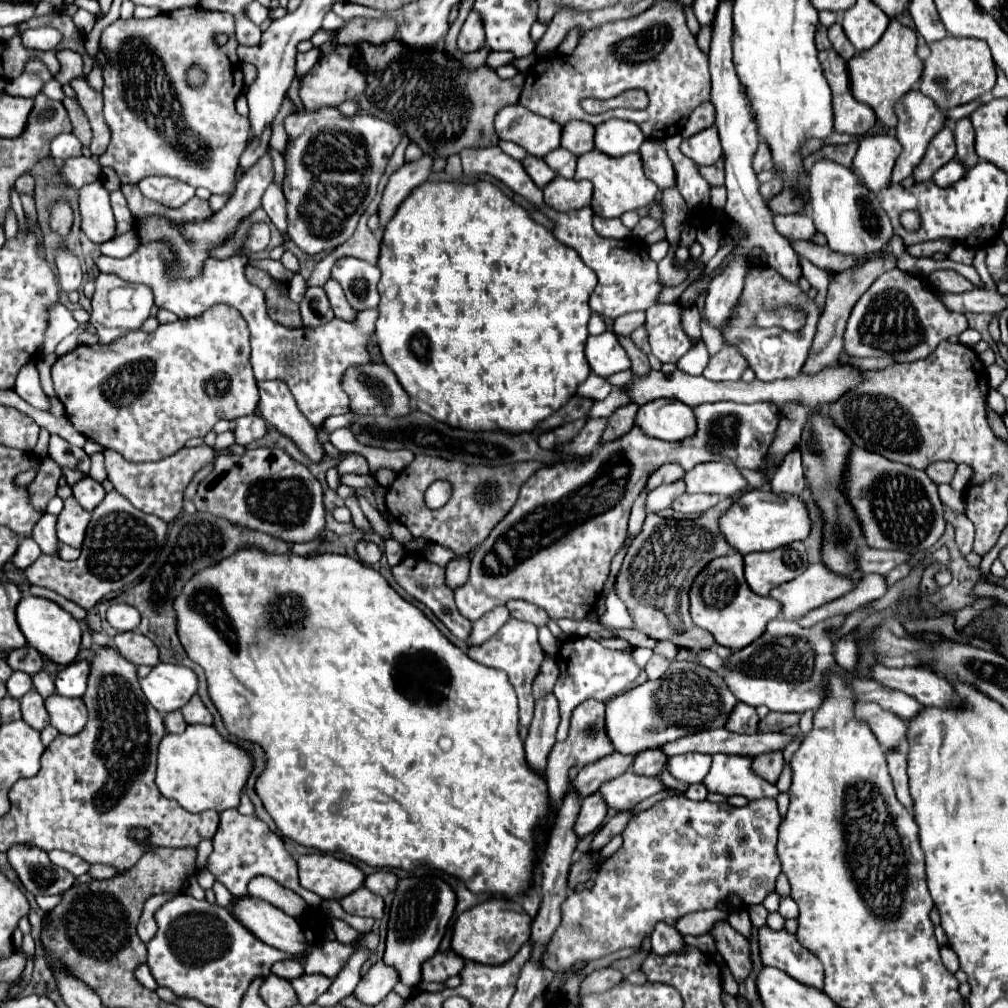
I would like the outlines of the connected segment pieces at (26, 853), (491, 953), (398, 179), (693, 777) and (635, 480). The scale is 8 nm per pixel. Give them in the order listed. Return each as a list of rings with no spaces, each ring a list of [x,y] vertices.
[[[24,843],[12,845],[10,851],[8,851],[8,861],[14,867],[14,871],[18,873],[26,891],[30,891],[32,895],[58,895],[58,893],[70,889],[72,883],[74,883],[74,875],[70,871],[62,869],[62,867],[56,867],[48,859],[48,853],[38,849],[38,847],[30,847],[30,845],[24,845]]]
[[[492,897],[458,915],[452,931],[452,951],[464,959],[484,965],[506,963],[530,939],[530,923],[532,919],[520,903],[504,897]]]
[[[424,153],[418,161],[404,163],[396,173],[390,175],[390,181],[384,189],[384,197],[380,201],[380,225],[384,229],[386,221],[396,213],[396,207],[408,197],[408,193],[418,187],[422,181],[426,181],[432,173],[432,157]]]
[[[684,753],[668,759],[668,771],[674,779],[684,781],[688,785],[700,783],[702,777],[710,771],[710,755],[704,753]]]
[[[718,401],[698,405],[694,413],[698,413],[698,433],[690,441],[660,441],[648,437],[638,425],[634,425],[626,435],[608,443],[598,443],[598,449],[586,459],[574,459],[568,463],[562,461],[536,471],[522,485],[520,497],[512,511],[492,529],[488,539],[476,549],[468,583],[454,591],[458,611],[466,619],[476,621],[494,607],[506,605],[506,601],[510,599],[524,599],[542,607],[554,621],[562,617],[578,621],[588,619],[588,615],[592,613],[592,605],[602,595],[604,583],[610,575],[610,563],[618,549],[624,545],[632,503],[644,489],[648,477],[660,465],[678,463],[684,467],[684,471],[690,471],[694,465],[708,461],[734,463],[736,467],[748,467],[754,471],[760,471],[762,461],[766,465],[766,449],[770,447],[770,441],[774,441],[780,413],[774,403],[760,401],[744,405],[734,401]]]

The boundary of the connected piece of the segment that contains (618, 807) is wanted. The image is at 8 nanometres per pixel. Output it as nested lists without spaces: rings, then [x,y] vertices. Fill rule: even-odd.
[[[626,771],[616,779],[606,781],[600,789],[602,799],[606,801],[608,809],[614,811],[628,811],[642,799],[660,793],[662,791],[662,781],[656,777],[642,777],[636,775],[634,771]]]

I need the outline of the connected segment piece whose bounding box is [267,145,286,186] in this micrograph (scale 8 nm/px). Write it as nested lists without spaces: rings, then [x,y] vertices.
[[[268,145],[268,151],[269,154],[272,157],[273,160],[273,166],[274,166],[274,182],[277,185],[282,186],[282,181],[285,177],[285,171],[286,171],[286,164],[284,157],[276,151],[271,145]]]

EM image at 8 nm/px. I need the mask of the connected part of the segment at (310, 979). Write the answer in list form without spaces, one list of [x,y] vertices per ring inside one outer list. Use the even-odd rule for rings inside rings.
[[[300,975],[292,979],[292,987],[298,995],[298,1003],[312,1005],[330,987],[330,979],[322,975]]]

